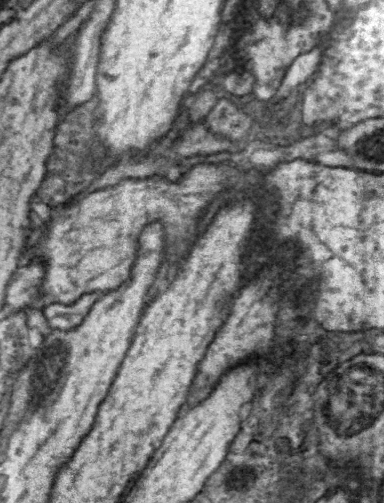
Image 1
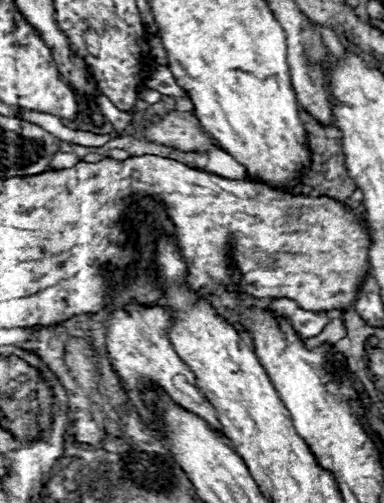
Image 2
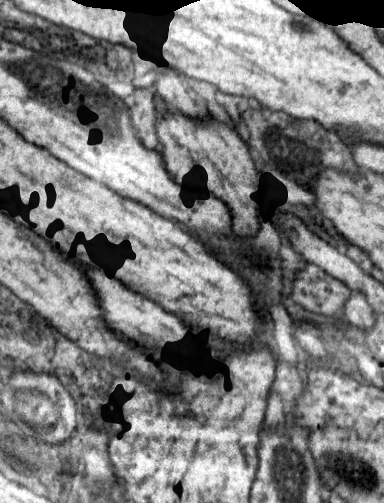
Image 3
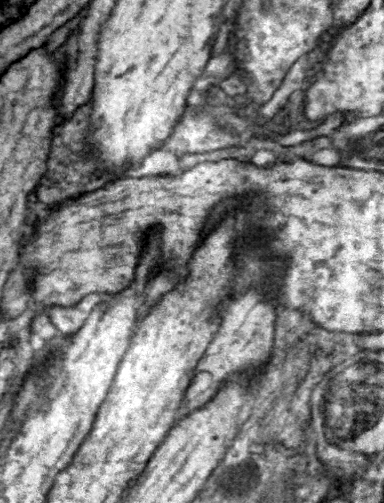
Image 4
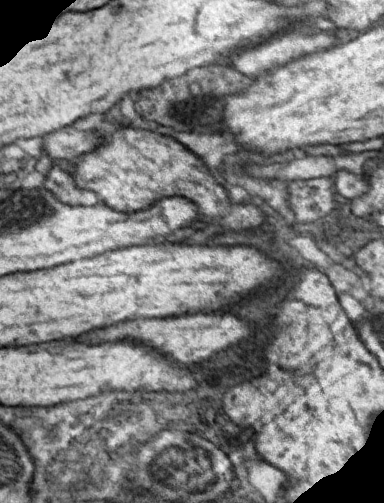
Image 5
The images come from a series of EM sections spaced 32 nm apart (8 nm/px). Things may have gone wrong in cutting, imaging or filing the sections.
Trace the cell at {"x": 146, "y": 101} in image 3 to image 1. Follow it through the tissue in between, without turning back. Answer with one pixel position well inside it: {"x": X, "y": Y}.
{"x": 61, "y": 318}

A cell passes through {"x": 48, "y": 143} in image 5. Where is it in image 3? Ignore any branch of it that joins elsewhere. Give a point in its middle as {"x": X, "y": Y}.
{"x": 171, "y": 87}

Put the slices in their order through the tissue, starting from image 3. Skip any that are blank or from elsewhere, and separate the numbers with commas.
3, 5, 1, 4, 2

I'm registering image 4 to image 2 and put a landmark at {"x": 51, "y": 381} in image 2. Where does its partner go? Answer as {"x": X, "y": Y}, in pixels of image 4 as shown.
{"x": 322, "y": 385}

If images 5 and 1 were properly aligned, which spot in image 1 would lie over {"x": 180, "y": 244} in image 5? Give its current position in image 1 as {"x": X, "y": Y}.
{"x": 179, "y": 257}

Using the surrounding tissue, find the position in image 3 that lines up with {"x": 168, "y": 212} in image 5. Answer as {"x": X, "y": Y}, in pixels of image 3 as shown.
{"x": 203, "y": 208}

